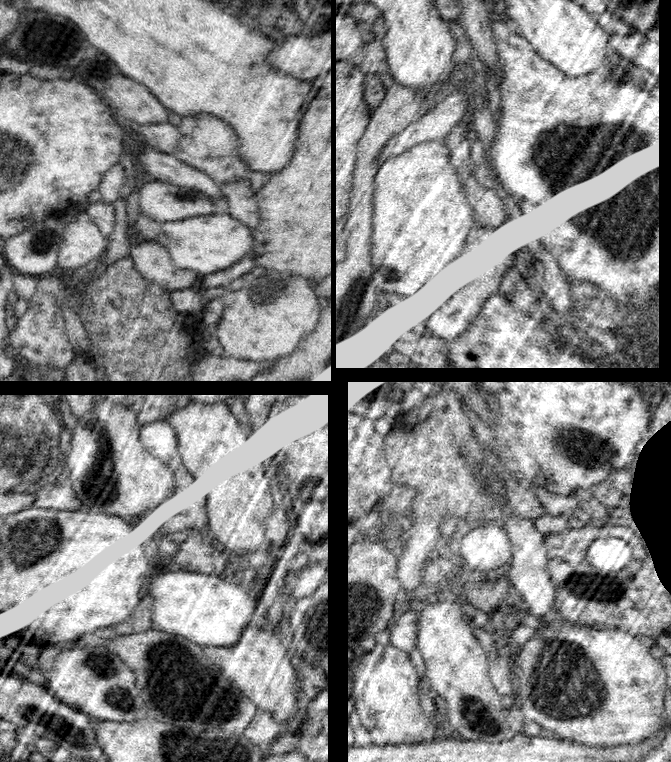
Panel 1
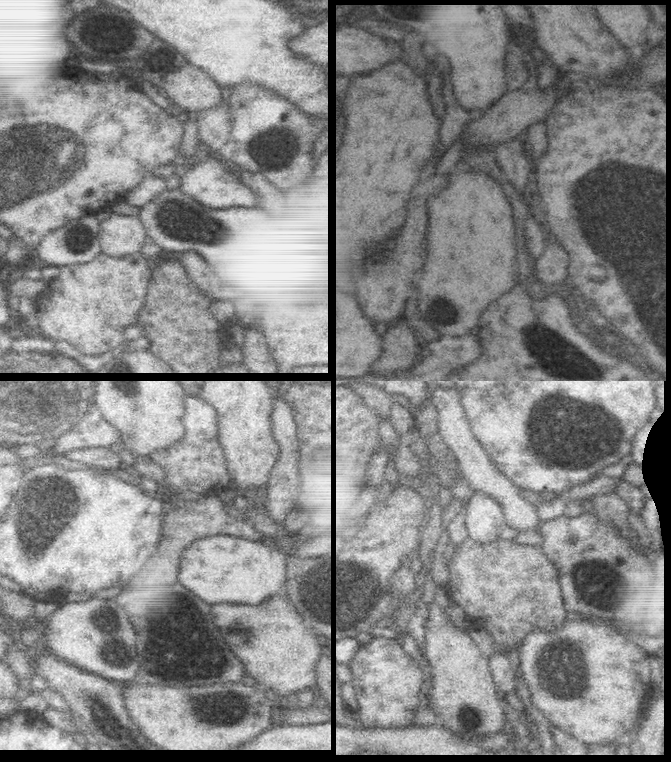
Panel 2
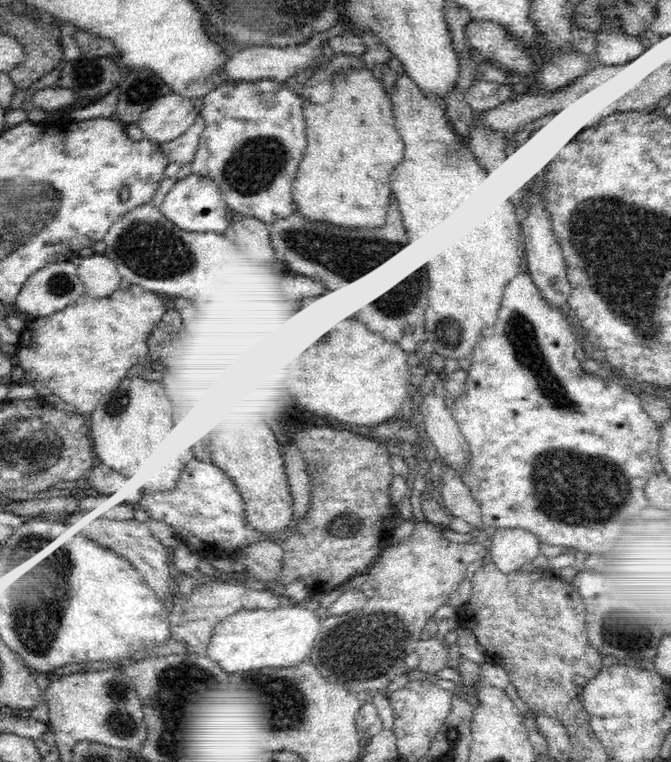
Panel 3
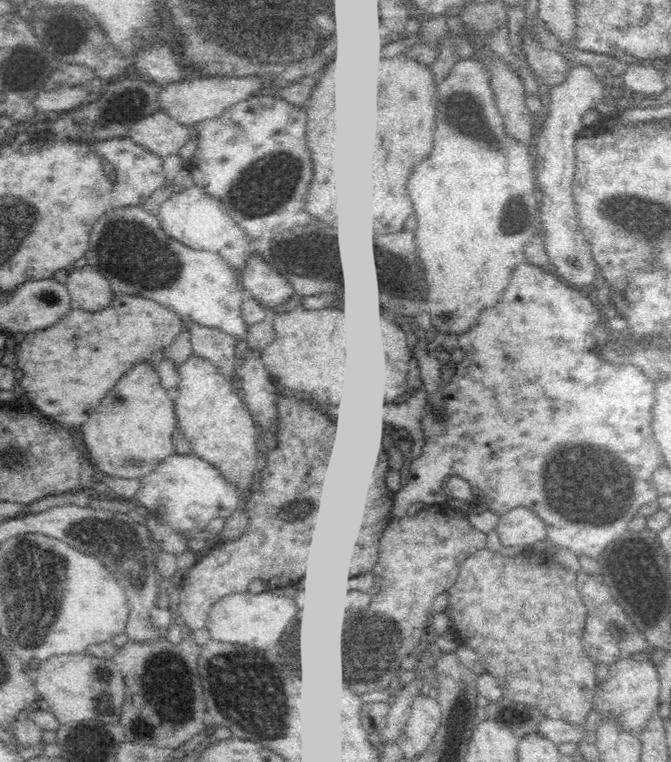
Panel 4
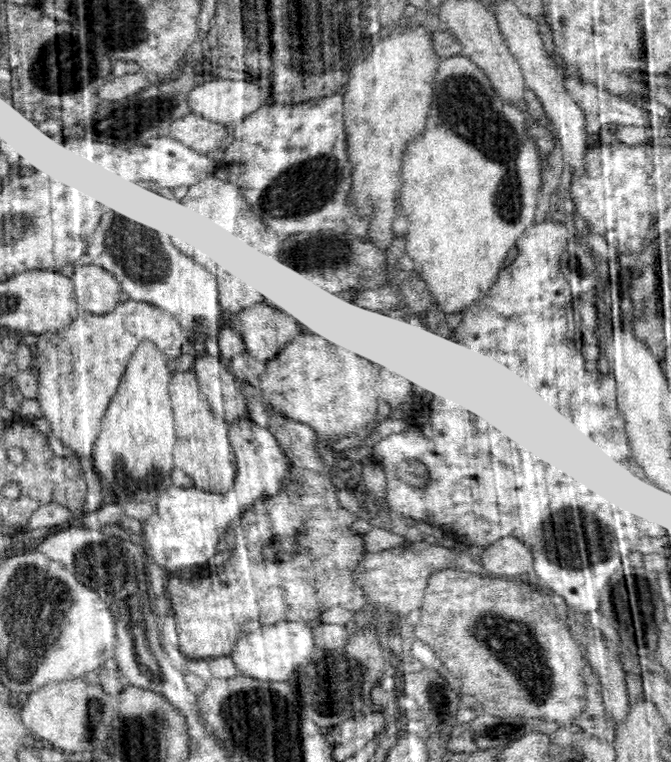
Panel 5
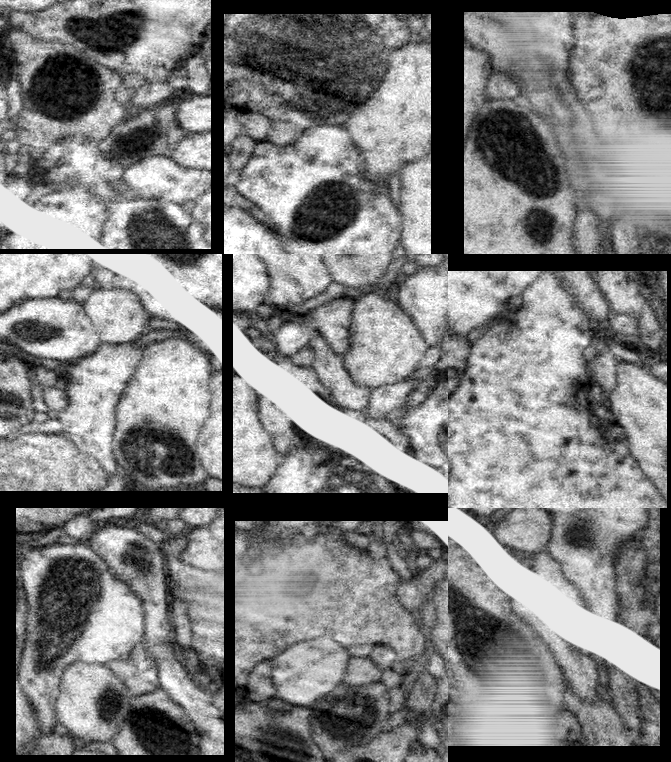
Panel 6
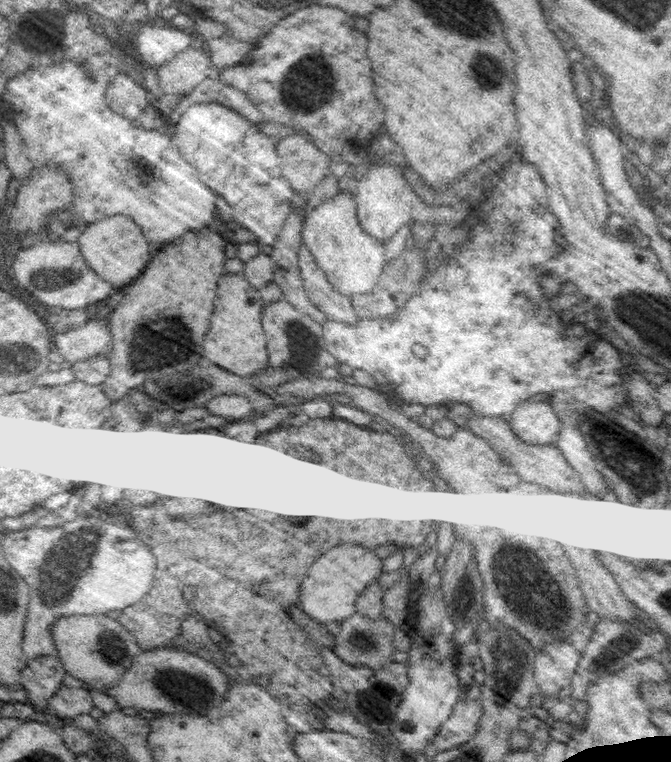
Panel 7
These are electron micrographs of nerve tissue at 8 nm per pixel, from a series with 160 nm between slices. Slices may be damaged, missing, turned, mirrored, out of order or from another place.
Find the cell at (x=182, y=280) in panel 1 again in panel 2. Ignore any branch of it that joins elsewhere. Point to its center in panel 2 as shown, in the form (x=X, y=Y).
(x=199, y=271)

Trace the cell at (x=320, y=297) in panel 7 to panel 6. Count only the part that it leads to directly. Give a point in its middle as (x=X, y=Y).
(x=332, y=318)

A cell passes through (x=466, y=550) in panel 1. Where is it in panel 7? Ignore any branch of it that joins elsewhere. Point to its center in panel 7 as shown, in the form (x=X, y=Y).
(x=535, y=425)

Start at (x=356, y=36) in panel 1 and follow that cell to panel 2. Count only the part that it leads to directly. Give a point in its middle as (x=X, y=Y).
(x=350, y=52)

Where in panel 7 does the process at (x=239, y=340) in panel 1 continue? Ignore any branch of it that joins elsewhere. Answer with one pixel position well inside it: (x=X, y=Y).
(x=351, y=262)

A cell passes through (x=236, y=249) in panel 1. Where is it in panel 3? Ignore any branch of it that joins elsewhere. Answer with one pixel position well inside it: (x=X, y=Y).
(x=147, y=251)

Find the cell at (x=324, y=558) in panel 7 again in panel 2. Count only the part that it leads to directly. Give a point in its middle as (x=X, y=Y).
(x=219, y=570)

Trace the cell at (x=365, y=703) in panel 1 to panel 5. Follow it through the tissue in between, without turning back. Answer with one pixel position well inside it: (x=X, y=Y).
(x=404, y=761)

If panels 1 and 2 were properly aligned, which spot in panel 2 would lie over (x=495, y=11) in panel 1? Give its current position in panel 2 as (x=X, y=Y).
(x=552, y=57)

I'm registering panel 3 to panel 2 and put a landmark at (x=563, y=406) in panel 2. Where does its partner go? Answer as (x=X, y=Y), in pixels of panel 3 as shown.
(x=570, y=456)

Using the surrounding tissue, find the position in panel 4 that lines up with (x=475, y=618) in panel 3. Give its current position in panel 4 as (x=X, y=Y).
(x=472, y=618)

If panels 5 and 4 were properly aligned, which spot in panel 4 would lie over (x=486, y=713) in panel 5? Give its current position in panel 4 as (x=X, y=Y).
(x=501, y=693)

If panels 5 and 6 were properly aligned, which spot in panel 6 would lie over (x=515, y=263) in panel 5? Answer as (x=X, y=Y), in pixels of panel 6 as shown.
(x=527, y=312)

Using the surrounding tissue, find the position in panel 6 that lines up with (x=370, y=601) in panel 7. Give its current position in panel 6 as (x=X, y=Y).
(x=354, y=681)

